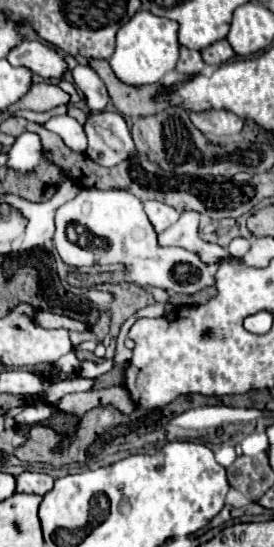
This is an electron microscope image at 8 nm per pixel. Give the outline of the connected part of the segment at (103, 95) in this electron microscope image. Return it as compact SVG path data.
M78 65L76 69L72 69L72 77L74 77L76 87L84 95L84 103L86 103L88 111L92 111L92 113L104 111L106 105L110 103L110 97L108 97L106 85L96 75L96 71L90 65Z

